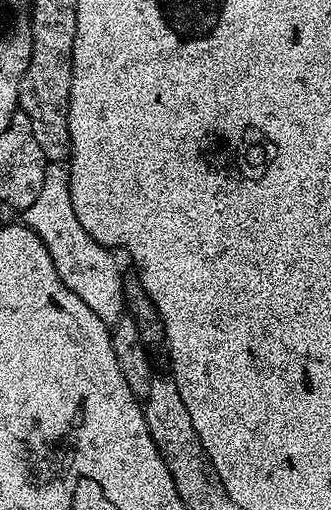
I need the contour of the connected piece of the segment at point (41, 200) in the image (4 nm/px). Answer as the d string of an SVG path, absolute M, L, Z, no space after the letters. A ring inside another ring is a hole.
M47 164L44 187L40 187L36 203L24 211L24 224L36 231L44 247L48 247L48 255L52 255L52 263L56 263L56 271L62 282L76 295L80 295L80 299L92 307L92 312L106 326L113 327L126 313L122 294L124 273L118 270L114 262L115 254L107 246L92 239L84 227L80 227L80 219L76 219L76 211L72 211L68 173L61 164Z

